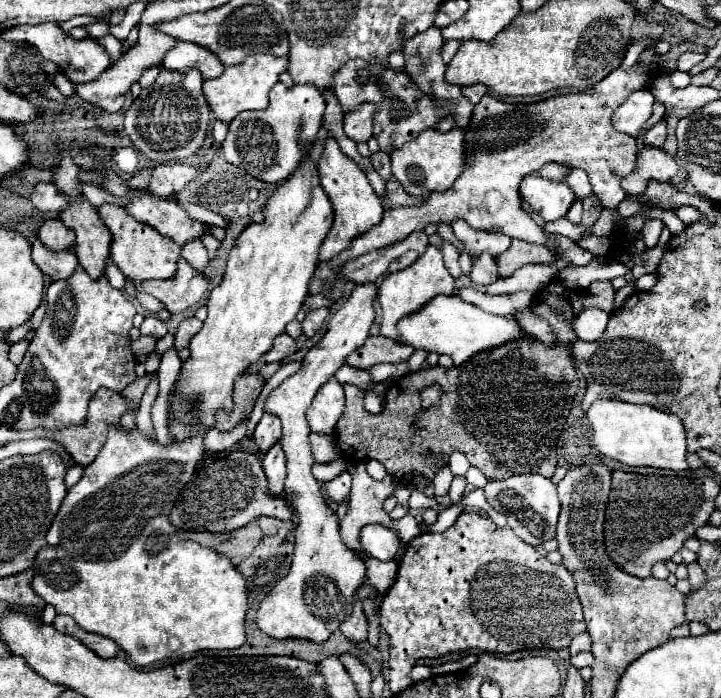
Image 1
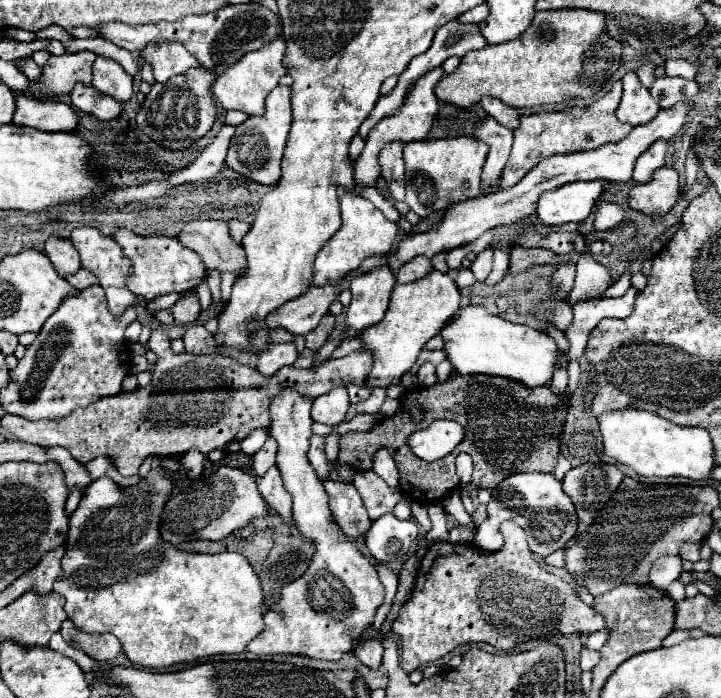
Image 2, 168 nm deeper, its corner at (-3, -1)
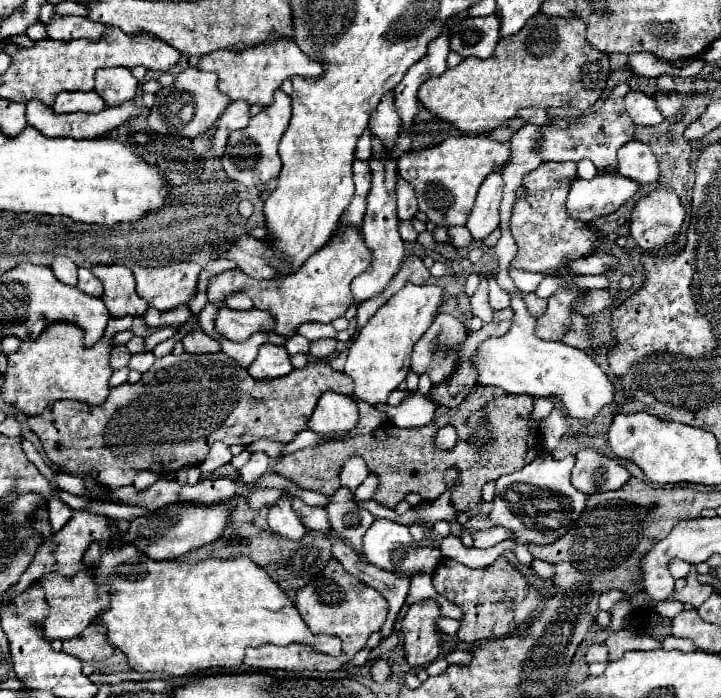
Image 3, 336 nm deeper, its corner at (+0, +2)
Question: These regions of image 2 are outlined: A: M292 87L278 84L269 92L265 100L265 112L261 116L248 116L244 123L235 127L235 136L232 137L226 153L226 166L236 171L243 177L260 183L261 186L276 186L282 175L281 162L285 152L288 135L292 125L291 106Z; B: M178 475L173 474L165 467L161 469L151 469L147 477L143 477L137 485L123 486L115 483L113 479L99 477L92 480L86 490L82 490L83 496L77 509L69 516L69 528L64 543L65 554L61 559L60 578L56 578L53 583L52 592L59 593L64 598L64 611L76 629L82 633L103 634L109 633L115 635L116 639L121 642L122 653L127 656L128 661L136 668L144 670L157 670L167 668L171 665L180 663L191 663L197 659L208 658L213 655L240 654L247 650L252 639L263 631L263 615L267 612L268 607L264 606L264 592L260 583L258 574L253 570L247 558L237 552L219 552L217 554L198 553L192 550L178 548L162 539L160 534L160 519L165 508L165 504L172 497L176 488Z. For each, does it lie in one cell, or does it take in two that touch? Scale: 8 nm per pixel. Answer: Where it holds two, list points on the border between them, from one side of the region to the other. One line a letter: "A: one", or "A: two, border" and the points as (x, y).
A: one
B: one

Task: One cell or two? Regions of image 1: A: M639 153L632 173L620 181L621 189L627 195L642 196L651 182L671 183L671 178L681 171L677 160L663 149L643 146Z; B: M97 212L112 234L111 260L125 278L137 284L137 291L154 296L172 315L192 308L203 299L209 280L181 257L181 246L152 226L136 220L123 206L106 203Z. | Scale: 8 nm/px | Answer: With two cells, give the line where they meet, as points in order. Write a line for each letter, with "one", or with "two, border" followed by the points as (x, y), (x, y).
A: one
B: two, border (180, 256), (175, 275), (170, 279), (160, 280), (155, 278), (137, 284)

